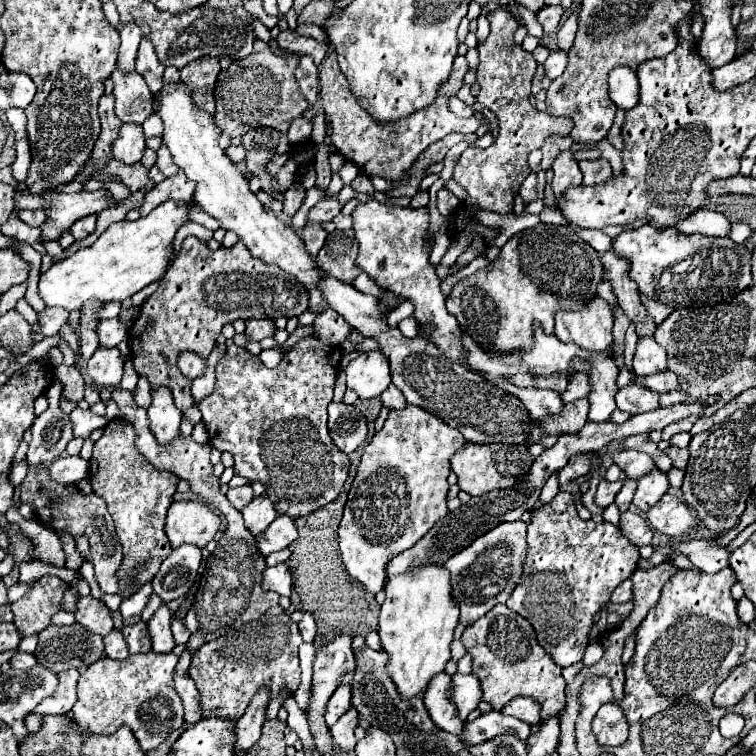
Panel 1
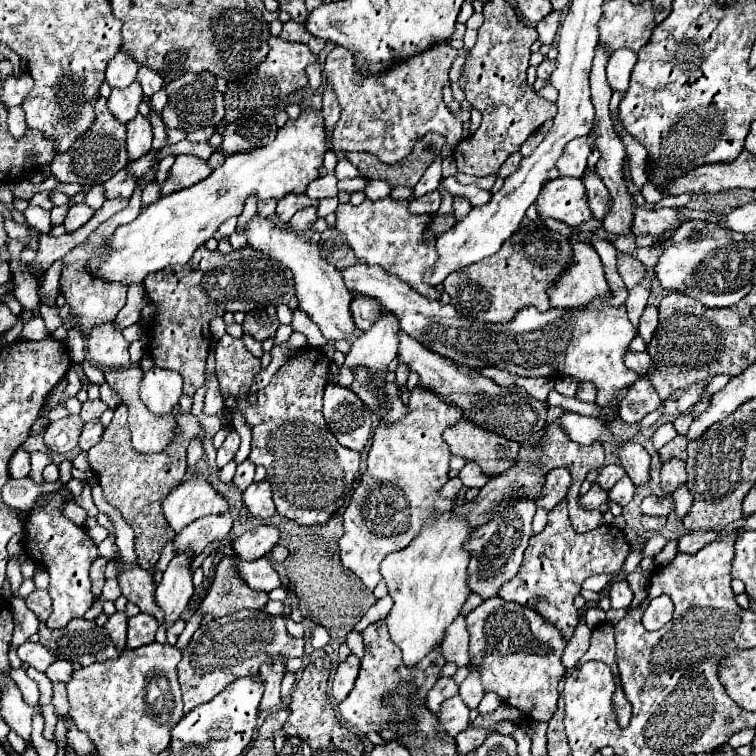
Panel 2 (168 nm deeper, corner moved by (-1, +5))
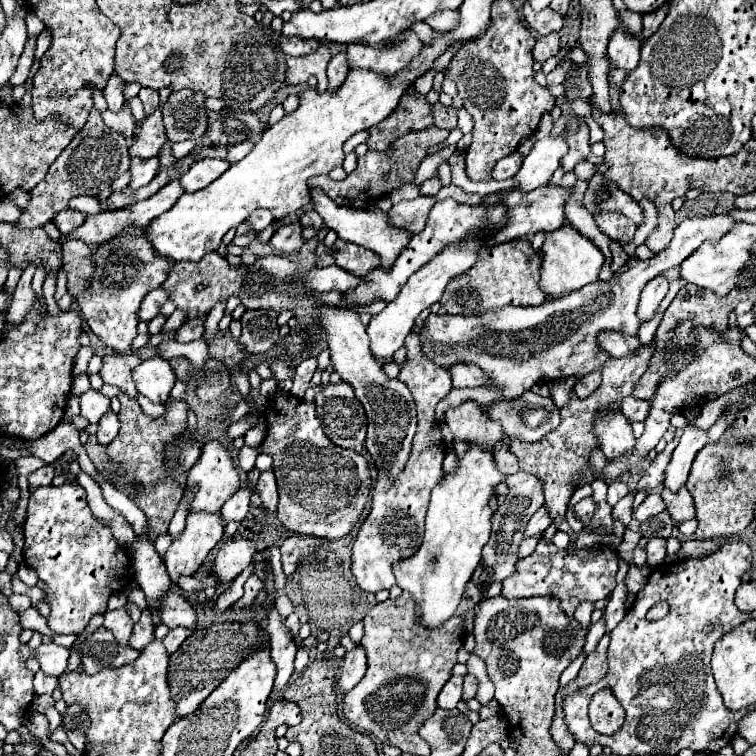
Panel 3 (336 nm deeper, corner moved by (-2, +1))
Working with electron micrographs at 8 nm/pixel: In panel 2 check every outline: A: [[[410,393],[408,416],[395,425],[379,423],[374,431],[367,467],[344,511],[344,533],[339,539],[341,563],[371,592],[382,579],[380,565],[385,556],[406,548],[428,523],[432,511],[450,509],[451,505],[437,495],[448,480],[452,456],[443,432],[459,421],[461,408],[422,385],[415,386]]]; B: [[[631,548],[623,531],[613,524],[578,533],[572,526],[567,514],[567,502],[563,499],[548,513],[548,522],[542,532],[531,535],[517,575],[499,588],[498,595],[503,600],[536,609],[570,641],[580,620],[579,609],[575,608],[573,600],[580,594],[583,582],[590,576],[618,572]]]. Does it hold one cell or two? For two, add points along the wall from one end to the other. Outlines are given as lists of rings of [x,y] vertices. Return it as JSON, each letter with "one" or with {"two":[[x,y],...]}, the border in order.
{"A":"one","B":"one"}

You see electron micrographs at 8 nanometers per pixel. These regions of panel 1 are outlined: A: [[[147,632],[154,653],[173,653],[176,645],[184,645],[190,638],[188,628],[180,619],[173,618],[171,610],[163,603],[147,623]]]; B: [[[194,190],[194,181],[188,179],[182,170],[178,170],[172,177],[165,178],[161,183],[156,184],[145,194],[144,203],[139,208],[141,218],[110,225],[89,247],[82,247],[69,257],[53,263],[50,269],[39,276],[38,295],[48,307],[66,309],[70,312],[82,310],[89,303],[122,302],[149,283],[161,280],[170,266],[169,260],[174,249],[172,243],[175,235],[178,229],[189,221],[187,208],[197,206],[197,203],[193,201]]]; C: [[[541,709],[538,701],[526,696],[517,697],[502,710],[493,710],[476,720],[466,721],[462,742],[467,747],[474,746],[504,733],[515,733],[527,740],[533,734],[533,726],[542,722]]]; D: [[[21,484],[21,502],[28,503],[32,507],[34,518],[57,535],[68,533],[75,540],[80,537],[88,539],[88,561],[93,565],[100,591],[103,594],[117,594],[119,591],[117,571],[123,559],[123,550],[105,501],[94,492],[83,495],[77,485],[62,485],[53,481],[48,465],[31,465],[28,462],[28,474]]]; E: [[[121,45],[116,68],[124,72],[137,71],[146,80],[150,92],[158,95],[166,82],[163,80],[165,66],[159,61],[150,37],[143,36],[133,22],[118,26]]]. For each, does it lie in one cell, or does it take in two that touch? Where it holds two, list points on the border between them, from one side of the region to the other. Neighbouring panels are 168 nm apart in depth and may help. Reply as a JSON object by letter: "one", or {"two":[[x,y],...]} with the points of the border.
{"A":{"two":[[173,618],[170,621],[170,630],[173,640],[177,643]]},"B":{"two":[[192,200],[182,203],[166,200],[141,218]]},"C":{"two":[[500,711],[517,718],[533,725]]},"D":"one","E":{"two":[[143,36],[134,57],[135,69]]}}

